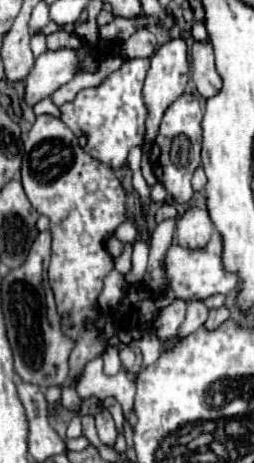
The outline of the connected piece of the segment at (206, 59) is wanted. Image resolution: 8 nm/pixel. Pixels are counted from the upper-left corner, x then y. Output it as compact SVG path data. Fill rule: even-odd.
M209 41L191 45L191 77L195 81L197 91L207 99L213 97L221 89L221 77L217 75L215 61L213 61L213 47Z

